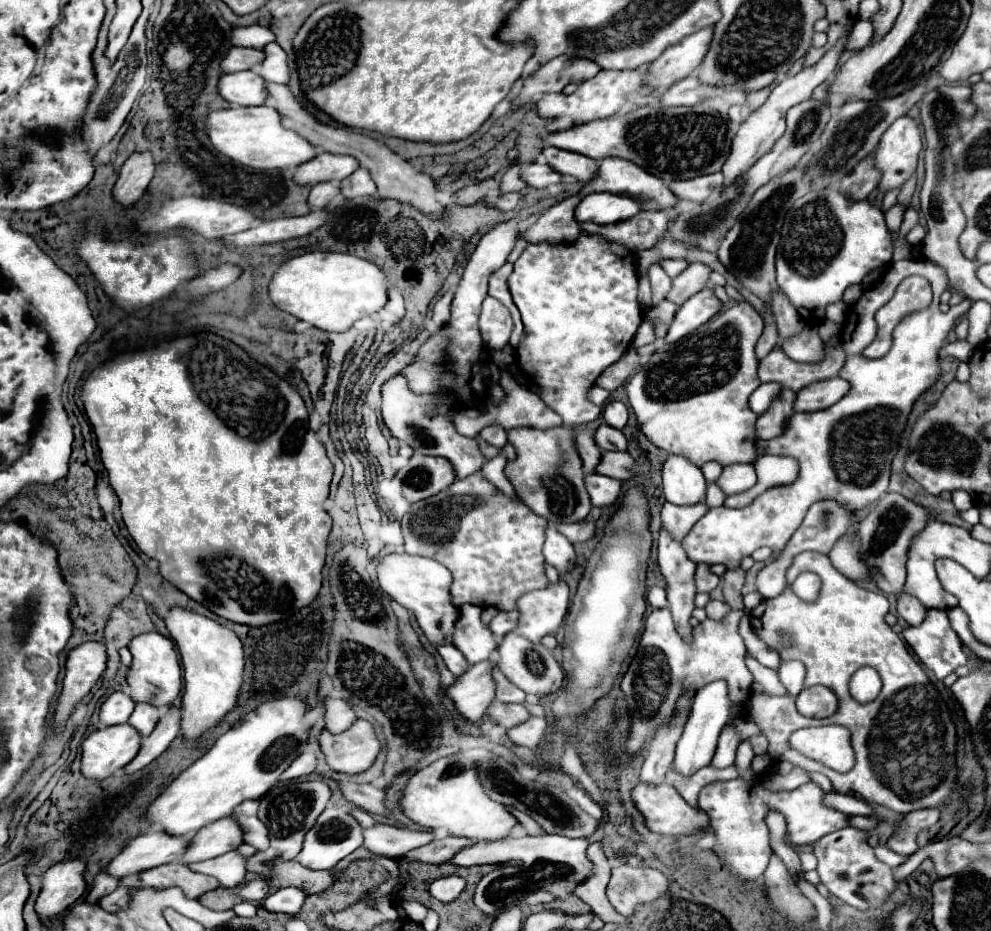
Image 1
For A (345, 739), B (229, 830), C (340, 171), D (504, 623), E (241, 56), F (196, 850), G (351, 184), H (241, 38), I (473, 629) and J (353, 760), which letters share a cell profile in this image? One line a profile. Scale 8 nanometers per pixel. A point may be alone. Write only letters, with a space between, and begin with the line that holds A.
A J
B F
C
D
E
G
H
I

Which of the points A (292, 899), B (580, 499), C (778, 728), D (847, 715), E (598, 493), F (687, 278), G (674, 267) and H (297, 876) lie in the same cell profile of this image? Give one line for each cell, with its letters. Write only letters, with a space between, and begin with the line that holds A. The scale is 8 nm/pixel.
A
B
C D
E
F
G
H

